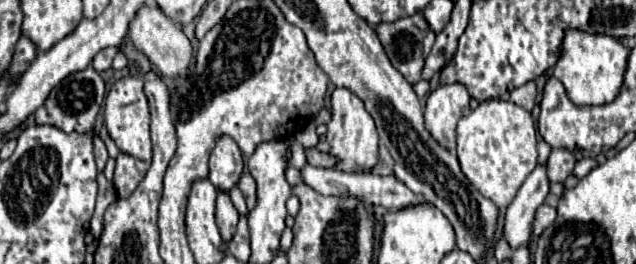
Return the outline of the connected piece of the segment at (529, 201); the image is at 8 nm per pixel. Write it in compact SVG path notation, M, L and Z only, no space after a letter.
M538 164L526 176L522 188L518 190L516 198L512 200L504 216L504 234L512 248L526 246L534 212L538 206L542 206L544 198L548 196L548 190L550 190L550 182L546 176L546 164Z

